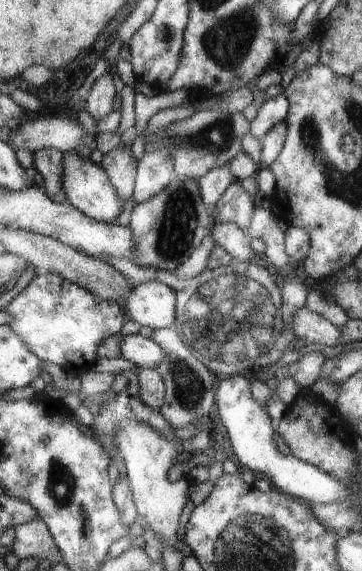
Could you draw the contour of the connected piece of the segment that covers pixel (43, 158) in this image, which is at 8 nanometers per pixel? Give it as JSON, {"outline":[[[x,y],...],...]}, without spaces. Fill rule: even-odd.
{"outline":[[[48,147],[31,152],[31,157],[31,171],[38,172],[42,178],[40,187],[45,191],[46,197],[56,203],[66,202],[64,190],[61,189],[63,155]]]}

